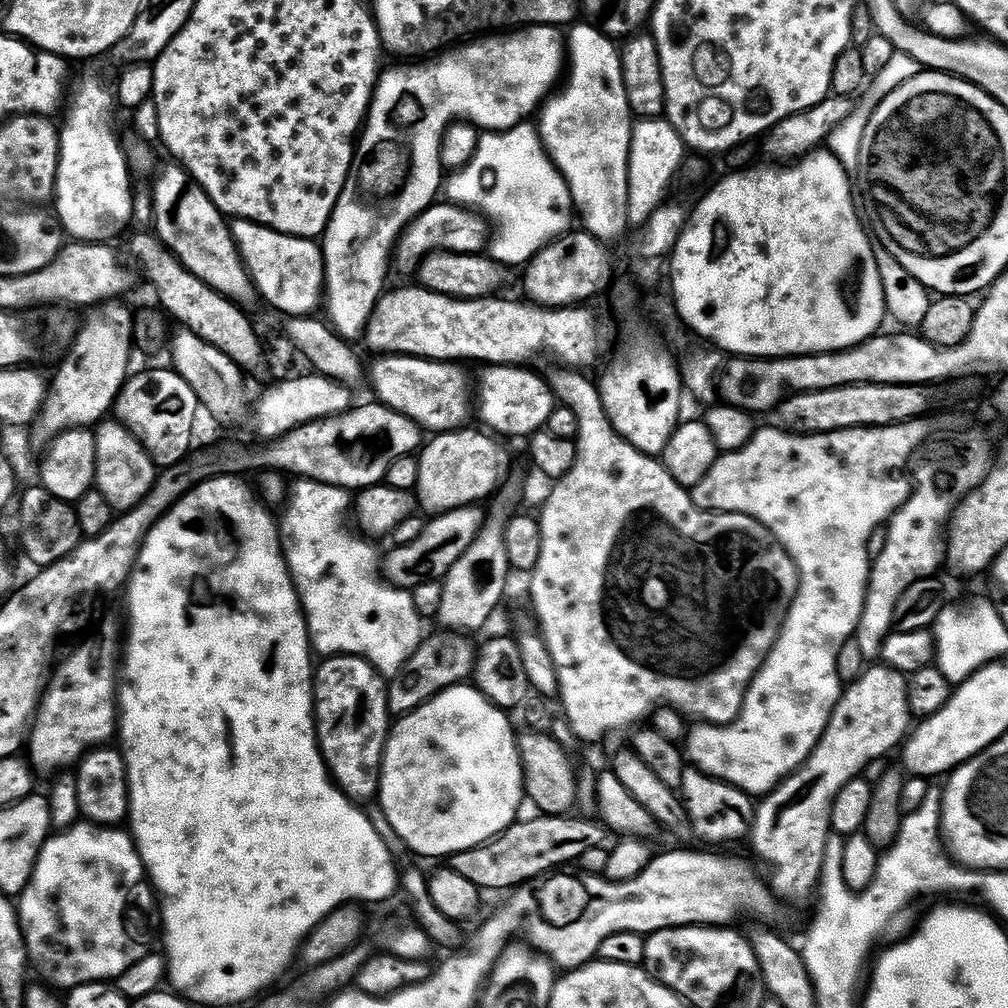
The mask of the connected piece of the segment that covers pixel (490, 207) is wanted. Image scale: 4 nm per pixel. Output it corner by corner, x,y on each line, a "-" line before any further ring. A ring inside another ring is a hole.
525,122
523,124
517,124
514,128
509,128
506,132
494,132
489,131
487,134
481,135
480,145
478,150
474,154
474,158
465,168
460,169
459,172
455,173
451,177
452,181
447,181
446,184
446,196
447,199
453,204
459,204
461,206
471,206
473,209
481,210
485,208
492,216
497,216
498,219
504,223
504,229
500,233
495,233
494,239
490,244
490,256
491,259
499,262
501,265
509,266
508,264
520,264
519,266
527,265
529,260
537,256
541,250
547,247
548,244
552,243
553,240
557,240
559,236
565,235
573,227
572,216
574,220
574,197
571,190
568,189
568,183
564,180
563,173
556,166
556,161
548,155
548,150
544,145
544,141
539,131
535,127
531,128
531,123

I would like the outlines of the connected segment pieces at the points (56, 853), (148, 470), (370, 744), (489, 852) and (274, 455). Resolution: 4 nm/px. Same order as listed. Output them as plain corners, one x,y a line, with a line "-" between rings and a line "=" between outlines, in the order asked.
77,822
67,830
53,835
40,852
31,882
24,887
18,904
18,915
25,946
28,948
28,959
35,970
37,968
45,976
43,979
57,989
71,990
79,984
115,981
117,976
140,961
141,956
134,954
134,942
130,942
126,926
128,916
139,914
142,930
149,934
155,933
155,928
157,931
157,897
146,883
140,853
137,852
131,835
127,831
119,832
120,830
116,826
=
108,418
95,429
96,434
96,483
95,487
110,502
117,513
131,513
148,496
156,483
157,465
153,464
148,451
144,449
135,434
115,419
=
330,656
323,661
324,665
317,667
314,672
314,715
316,717
316,738
320,742
320,753
324,756
324,762
328,766
328,771
336,785
349,800
353,802
364,802
360,800
377,799
380,790
380,775
384,760
384,748
387,746
390,731
390,721
388,722
388,712
390,713
390,688
385,677
376,671
375,666
368,663
361,656
=
543,814
537,817
537,820
521,819
487,844
454,853
450,858
451,871
462,874
466,882
485,893
500,892
503,888
515,890
553,870
571,865
568,864
571,860
572,863
579,861
586,850
603,848
609,843
609,833
592,820
572,820
568,816
=
379,402
371,403
365,408
356,406
341,415
303,424
265,443
265,448
256,452
257,466
277,468
276,472
280,474
293,472
293,477
317,480
319,484
345,490
372,490
383,485
392,463
403,456
413,455
421,447
422,429
409,416
386,408

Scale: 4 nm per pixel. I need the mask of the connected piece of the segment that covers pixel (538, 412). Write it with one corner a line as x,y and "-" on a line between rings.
492,366
487,369
484,385
480,388
480,416
493,433
531,437
547,425
550,414
556,411
558,401
548,387
547,379
541,373
539,376
526,369
524,366

